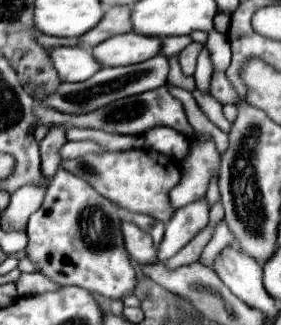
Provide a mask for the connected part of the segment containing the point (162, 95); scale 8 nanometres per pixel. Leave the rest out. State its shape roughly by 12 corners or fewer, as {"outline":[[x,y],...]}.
{"outline":[[168,88],[122,98],[88,116],[44,108],[44,124],[146,132],[170,126],[190,140],[182,102]]}

